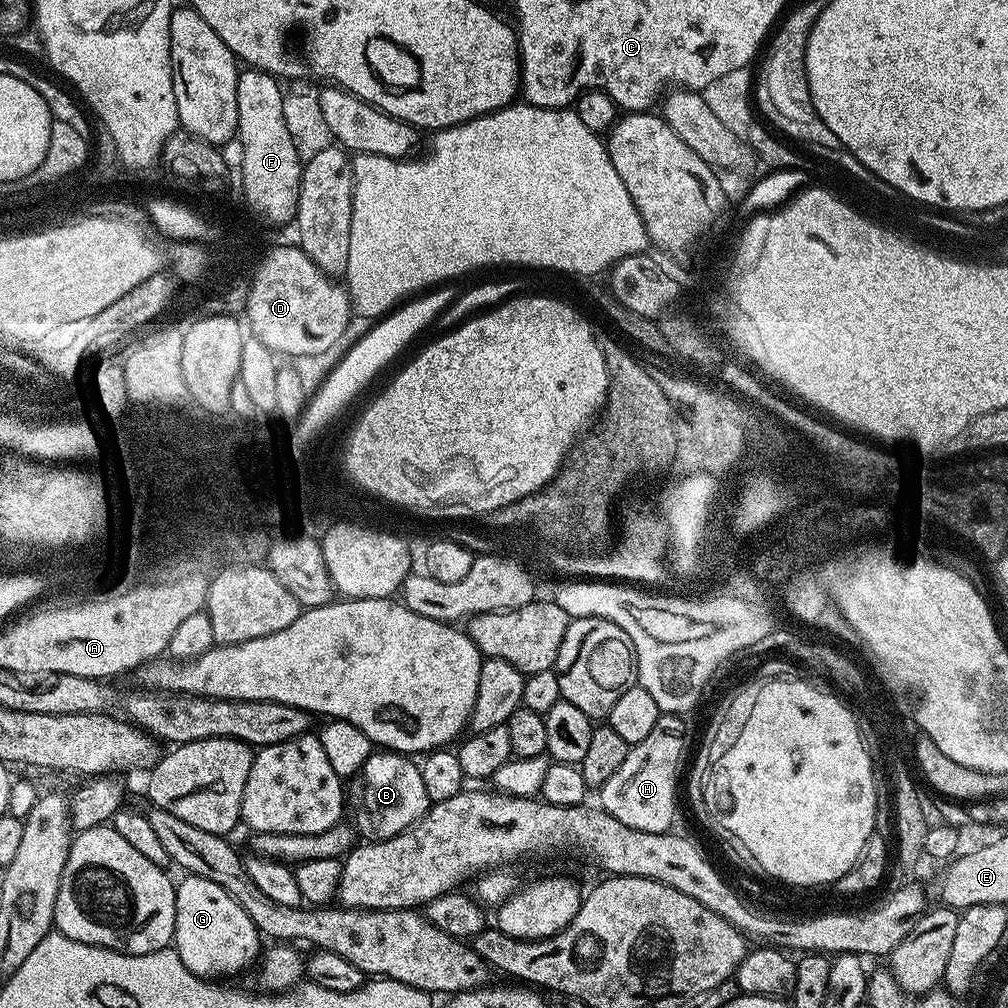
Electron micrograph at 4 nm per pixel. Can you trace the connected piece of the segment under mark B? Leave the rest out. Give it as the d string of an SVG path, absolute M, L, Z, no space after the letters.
M387 750L373 751L372 757L360 767L355 776L351 777L350 787L346 792L346 800L350 805L350 816L352 812L353 821L351 820L351 823L354 825L355 835L364 842L389 840L402 834L420 821L430 807L426 786L422 782L419 763L407 755Z

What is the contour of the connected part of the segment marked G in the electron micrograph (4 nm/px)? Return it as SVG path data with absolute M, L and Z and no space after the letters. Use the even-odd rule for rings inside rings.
M191 874L176 884L176 921L172 939L178 958L201 978L236 976L257 963L262 952L260 931L250 922L250 914L218 882Z

